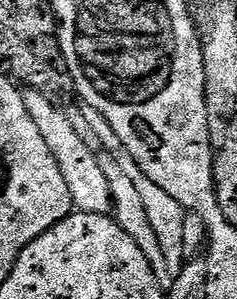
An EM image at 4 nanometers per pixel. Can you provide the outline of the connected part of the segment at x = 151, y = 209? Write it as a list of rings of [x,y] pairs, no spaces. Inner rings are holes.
[[[84,107],[85,117],[92,125],[92,129],[96,131],[99,140],[103,146],[102,151],[112,160],[115,160],[121,170],[133,181],[133,186],[137,189],[137,194],[140,195],[141,202],[144,203],[145,214],[148,215],[149,222],[152,223],[153,230],[156,231],[157,242],[160,243],[161,254],[164,255],[165,268],[164,271],[170,276],[175,277],[180,272],[185,263],[185,218],[187,214],[185,209],[181,207],[180,203],[153,182],[147,174],[139,166],[133,154],[126,150],[125,144],[118,137],[117,132],[110,125],[109,120],[105,118],[99,110],[93,107]]]

